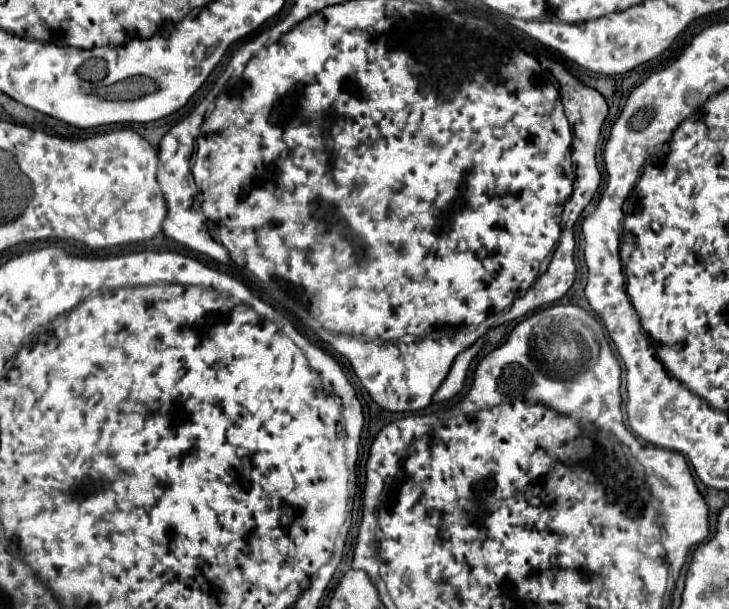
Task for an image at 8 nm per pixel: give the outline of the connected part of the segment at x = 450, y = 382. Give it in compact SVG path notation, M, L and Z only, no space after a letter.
M479 338L471 348L463 350L457 358L455 358L455 364L449 372L449 376L445 378L445 382L441 384L441 388L435 392L433 396L433 404L439 404L439 402L445 402L445 400L451 400L455 394L459 394L465 386L465 378L467 378L467 370L471 366L471 360L477 356L477 352L485 346L485 338Z

